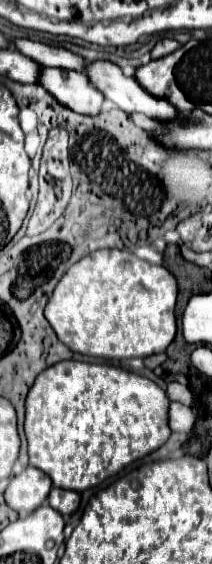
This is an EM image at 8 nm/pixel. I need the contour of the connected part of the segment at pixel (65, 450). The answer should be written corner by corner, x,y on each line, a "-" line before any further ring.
60,361
40,373
26,399
24,431
28,439
30,465
50,475
56,487
72,491
96,487
104,479
122,471
132,461
142,459
168,441
172,435
168,427
168,407
170,399
166,391
138,373
130,373
126,369
104,363

